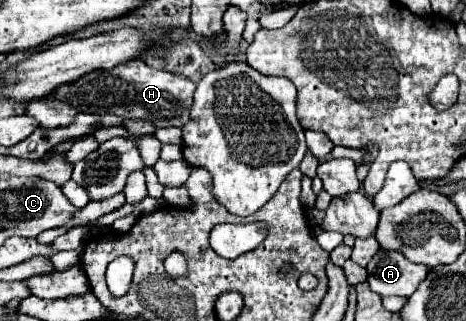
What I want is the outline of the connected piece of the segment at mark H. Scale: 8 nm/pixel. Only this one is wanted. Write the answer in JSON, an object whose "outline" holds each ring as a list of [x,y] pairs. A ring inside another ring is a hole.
{"outline":[[[141,59],[127,61],[123,65],[117,65],[115,69],[97,69],[93,73],[87,73],[79,77],[77,81],[65,83],[59,89],[55,89],[51,95],[43,97],[41,101],[67,101],[71,107],[81,109],[83,113],[111,113],[119,117],[141,117],[153,121],[157,127],[183,127],[189,117],[191,97],[195,93],[195,83],[187,77],[153,69],[145,65]]]}

